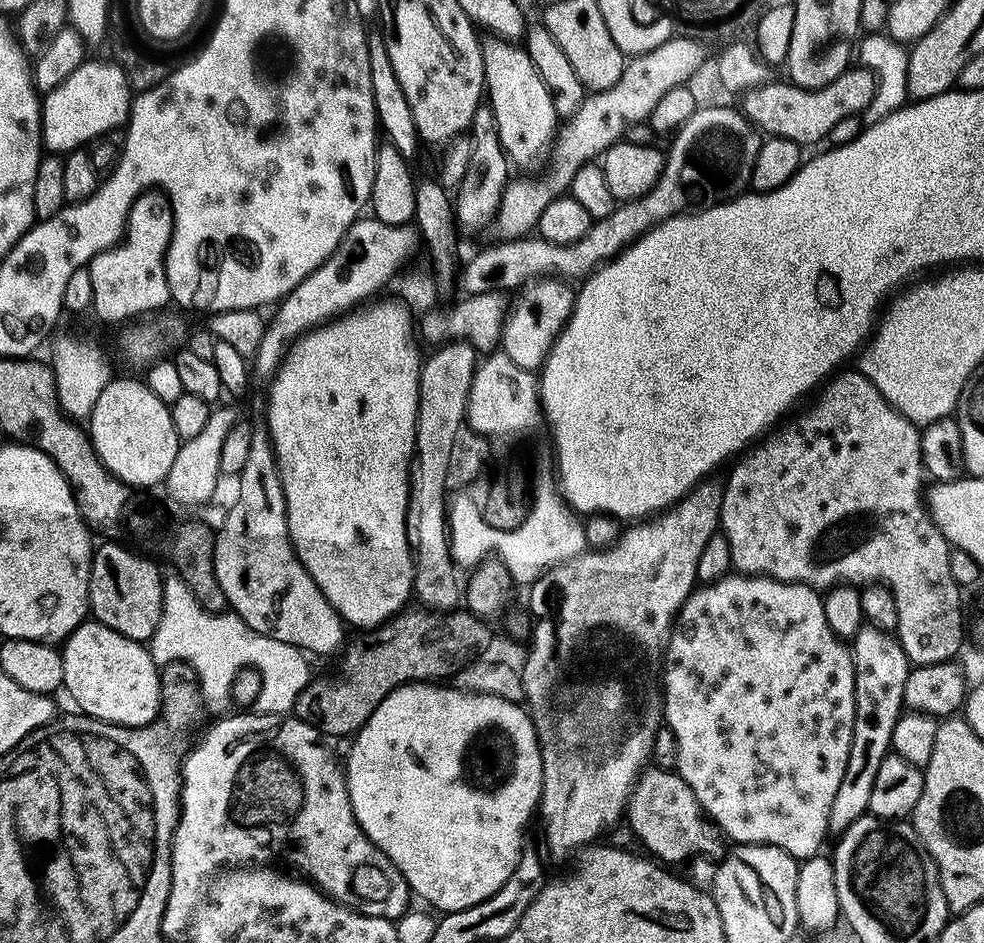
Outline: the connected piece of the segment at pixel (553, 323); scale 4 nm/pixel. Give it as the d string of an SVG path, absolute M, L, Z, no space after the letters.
M531 279L519 289L516 302L509 307L507 319L500 333L502 351L518 366L536 370L544 363L552 344L564 328L564 323L572 317L576 305L576 292L567 279Z

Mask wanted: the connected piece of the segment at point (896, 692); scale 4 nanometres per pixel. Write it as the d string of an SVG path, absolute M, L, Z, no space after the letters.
M869 624L861 625L856 632L850 651L855 668L855 716L850 758L847 759L846 773L838 786L838 794L834 796L828 819L828 831L834 836L843 835L854 821L868 812L875 775L882 758L889 755L894 726L902 714L906 678L912 669L899 639Z

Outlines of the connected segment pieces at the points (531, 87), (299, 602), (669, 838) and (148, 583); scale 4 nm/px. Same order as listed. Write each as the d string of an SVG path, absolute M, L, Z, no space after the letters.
M488 39L480 45L484 63L484 87L486 104L493 112L501 150L515 167L517 164L520 168L539 169L549 155L558 131L558 117L552 96L538 70L534 70L534 62L530 62L530 54L523 46L506 39Z
M263 423L253 425L250 452L244 468L238 475L238 481L240 481L238 496L232 506L225 511L224 520L215 533L212 557L216 584L225 603L256 633L294 645L310 654L313 654L312 652L332 654L336 650L338 652L345 643L344 621L337 614L336 608L322 594L312 575L306 571L304 564L297 558L296 551L293 550L276 456L268 429Z
M678 775L652 776L652 780L648 780L648 796L644 796L644 780L639 777L629 796L626 820L629 820L641 842L649 848L647 851L665 865L691 861L701 851L700 839L704 836L706 816L698 798L694 798L694 790L690 790L690 786L686 786Z
M104 542L92 553L92 569L88 579L88 606L99 622L118 630L131 640L151 641L162 614L164 576L152 560L123 548L120 542Z

